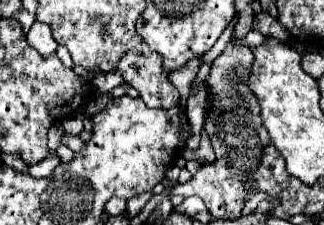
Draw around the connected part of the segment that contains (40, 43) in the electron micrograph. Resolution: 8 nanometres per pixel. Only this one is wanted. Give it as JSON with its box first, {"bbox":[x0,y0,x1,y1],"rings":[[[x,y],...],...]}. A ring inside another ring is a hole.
{"bbox":[26,22,58,56],"rings":[[[34,22],[34,24],[32,24],[32,28],[28,30],[26,38],[28,38],[28,44],[32,44],[34,50],[40,50],[42,56],[54,54],[56,48],[58,48],[56,40],[52,38],[50,28],[48,28],[46,24],[40,24],[40,22]]]}

